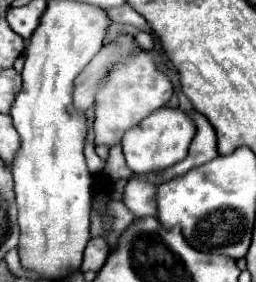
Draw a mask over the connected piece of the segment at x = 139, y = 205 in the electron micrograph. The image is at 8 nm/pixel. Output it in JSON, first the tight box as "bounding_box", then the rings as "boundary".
{"bounding_box":[122,182,156,218],"boundary":[[[128,182],[126,190],[124,190],[122,202],[126,204],[126,208],[128,208],[136,218],[156,216],[156,200],[154,200],[154,194],[156,194],[156,188],[154,188],[152,184]]]}

